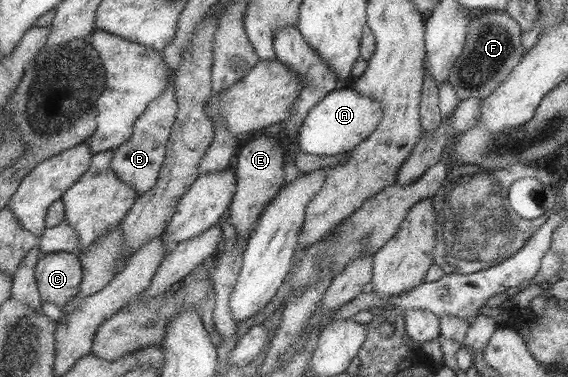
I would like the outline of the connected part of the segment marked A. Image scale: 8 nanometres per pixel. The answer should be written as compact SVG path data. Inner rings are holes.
M339 85L306 113L297 132L299 151L316 156L348 152L374 131L380 119L382 108L374 100L359 96L349 85Z

